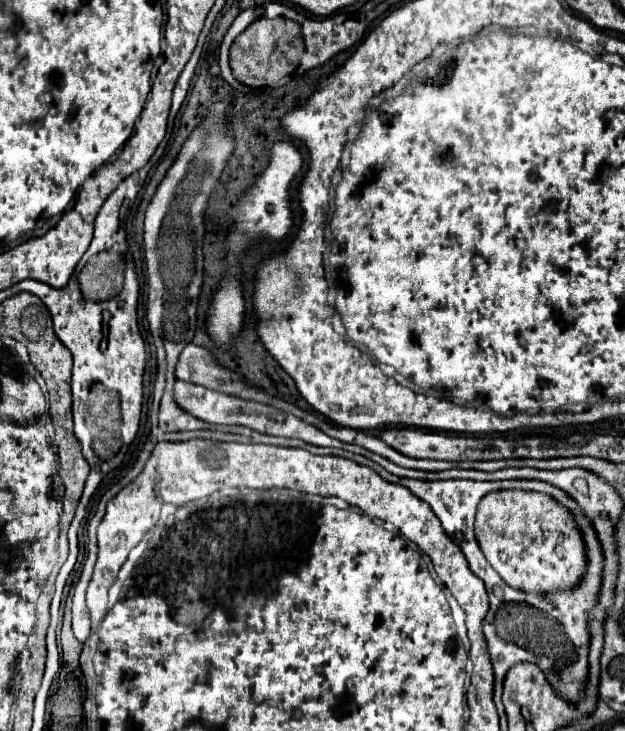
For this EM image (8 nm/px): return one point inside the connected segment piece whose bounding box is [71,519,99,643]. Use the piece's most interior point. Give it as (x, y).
(81, 623)

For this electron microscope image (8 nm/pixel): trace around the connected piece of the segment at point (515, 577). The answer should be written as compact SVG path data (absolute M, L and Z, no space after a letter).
M495 491L483 497L481 513L475 519L475 535L477 541L491 563L491 567L515 589L523 589L529 593L547 593L553 589L567 589L581 581L585 569L585 545L579 529L571 521L571 515L563 505L547 497L545 493L531 491Z

